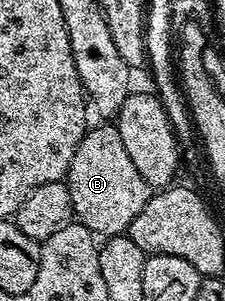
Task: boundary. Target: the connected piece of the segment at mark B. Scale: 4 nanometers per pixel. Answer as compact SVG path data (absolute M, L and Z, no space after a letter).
M93 125L78 144L66 181L75 221L93 235L115 236L125 233L134 216L142 212L150 197L150 187L142 172L134 168L134 160L130 160L115 125L100 125L104 126Z

